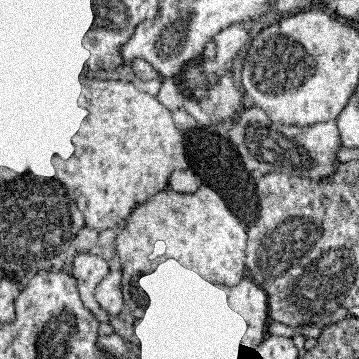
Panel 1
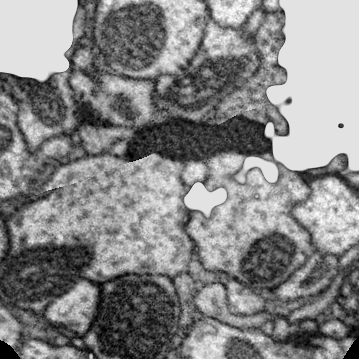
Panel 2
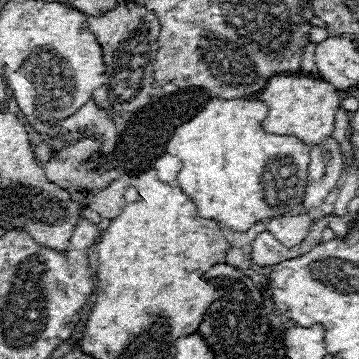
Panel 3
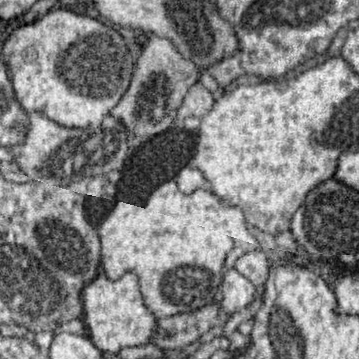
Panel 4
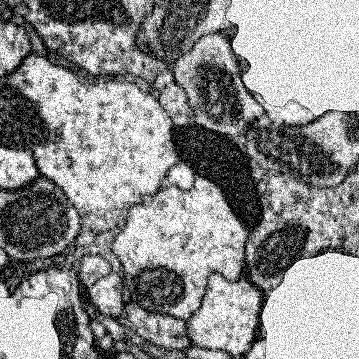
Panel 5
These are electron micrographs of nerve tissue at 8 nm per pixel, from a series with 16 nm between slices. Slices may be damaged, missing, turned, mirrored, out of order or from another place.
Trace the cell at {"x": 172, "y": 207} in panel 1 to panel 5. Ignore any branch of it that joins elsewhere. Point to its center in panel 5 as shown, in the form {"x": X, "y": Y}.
{"x": 169, "y": 248}

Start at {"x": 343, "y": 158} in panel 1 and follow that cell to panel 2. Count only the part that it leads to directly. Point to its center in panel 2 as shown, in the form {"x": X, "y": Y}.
{"x": 251, "y": 27}

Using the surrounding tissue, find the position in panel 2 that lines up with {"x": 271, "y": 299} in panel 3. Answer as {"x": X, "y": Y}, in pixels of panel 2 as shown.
{"x": 181, "y": 339}

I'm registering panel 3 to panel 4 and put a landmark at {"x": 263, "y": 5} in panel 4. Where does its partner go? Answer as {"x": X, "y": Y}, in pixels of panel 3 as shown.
{"x": 20, "y": 277}

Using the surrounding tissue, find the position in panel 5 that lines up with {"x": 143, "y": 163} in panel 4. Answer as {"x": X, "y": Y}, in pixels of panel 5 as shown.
{"x": 228, "y": 160}

